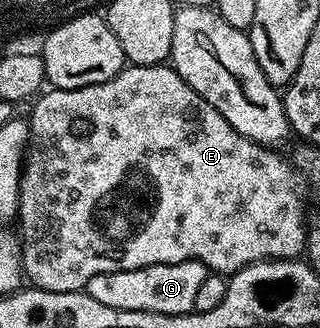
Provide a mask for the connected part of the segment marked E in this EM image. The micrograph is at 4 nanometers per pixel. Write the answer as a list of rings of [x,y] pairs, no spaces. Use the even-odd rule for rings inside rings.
[[[167,63],[126,66],[112,80],[94,86],[82,86],[74,90],[52,88],[45,91],[32,106],[32,116],[28,120],[28,149],[21,169],[19,210],[16,215],[17,221],[20,220],[18,236],[23,275],[31,287],[51,292],[78,292],[87,289],[90,278],[103,272],[138,270],[155,264],[187,260],[200,260],[216,274],[231,274],[242,270],[247,264],[253,264],[255,260],[291,260],[304,252],[304,204],[300,201],[296,176],[291,166],[276,153],[279,151],[255,144],[250,138],[238,134],[238,130],[234,130],[230,122],[192,90]]]

